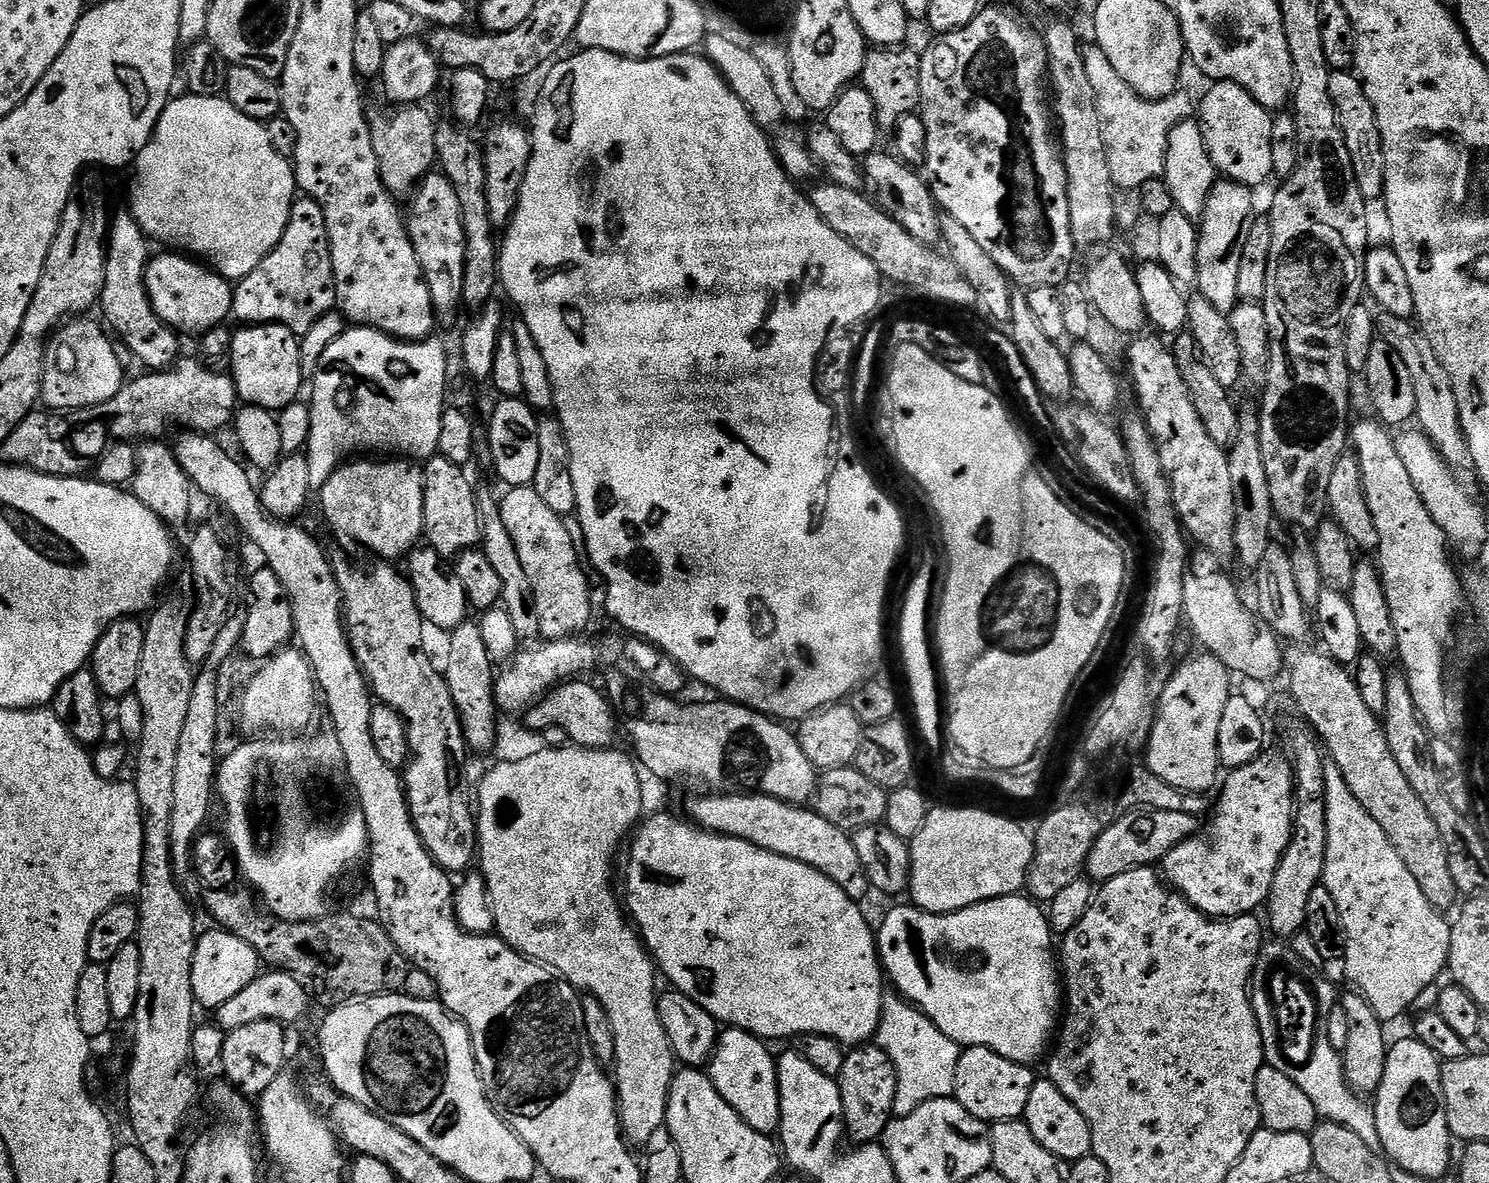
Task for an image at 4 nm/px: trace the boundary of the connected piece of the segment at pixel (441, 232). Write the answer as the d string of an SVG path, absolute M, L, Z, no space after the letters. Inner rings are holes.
M433 170L417 184L410 203L412 205L406 208L408 237L430 286L430 298L436 307L439 323L452 324L456 320L456 307L464 304L466 230L462 218L462 202L458 202L458 193L450 178L446 178L439 170Z

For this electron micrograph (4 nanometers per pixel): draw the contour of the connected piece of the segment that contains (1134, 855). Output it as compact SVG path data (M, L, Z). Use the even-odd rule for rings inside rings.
M1149 808L1147 810L1128 810L1120 815L1124 816L1118 817L1113 824L1109 823L1090 850L1086 865L1086 876L1093 882L1118 878L1118 874L1126 874L1126 870L1155 865L1157 862L1163 861L1164 855L1170 849L1178 846L1183 840L1188 840L1191 836L1197 835L1198 832L1198 828L1196 828L1197 817L1190 814L1178 814L1178 810L1154 810Z

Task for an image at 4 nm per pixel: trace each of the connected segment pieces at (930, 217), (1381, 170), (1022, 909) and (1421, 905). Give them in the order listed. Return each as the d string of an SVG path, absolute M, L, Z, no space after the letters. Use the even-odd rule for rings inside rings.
M883 150L868 153L863 157L862 167L869 185L876 187L875 199L894 222L898 222L912 236L923 244L935 245L941 239L940 218L941 209L936 199L932 197L932 189L928 181L915 167L909 166L895 155L887 156Z
M1352 70L1330 71L1330 98L1336 107L1340 128L1344 131L1346 148L1350 150L1350 162L1354 166L1354 178L1362 190L1365 200L1379 201L1384 194L1386 166L1384 165L1384 143L1378 130L1378 118L1374 106L1366 96L1364 83Z
M1024 894L994 898L981 904L975 904L969 908L963 908L957 912L923 912L921 908L915 906L907 907L890 909L885 914L880 928L878 924L880 963L886 973L887 979L891 983L892 980L896 983L895 991L910 1003L915 1004L917 1008L922 1009L934 1022L934 1026L938 1026L938 1030L942 1030L942 1034L946 1034L946 1038L950 1038L955 1044L969 1048L989 1048L998 1054L1002 1054L1002 1058L1010 1058L1019 1064L1035 1065L1035 1060L1044 1051L1046 1051L1045 1053L1049 1051L1050 1045L1054 1040L1054 1033L1058 1028L1058 1021L1062 1016L1062 980L1058 975L1057 953L1056 956L1052 953L1054 933L1045 909L1043 912L1040 909L1043 907L1037 901Z
M1331 762L1324 765L1323 801L1324 809L1326 810L1326 862L1324 863L1324 879L1322 882L1326 886L1326 890L1330 890L1330 894L1334 894L1334 902L1338 902L1338 914L1340 915L1342 930L1344 931L1344 951L1342 953L1344 972L1352 979L1351 987L1370 1001L1378 1015L1382 1018L1400 1016L1439 978L1440 971L1443 973L1447 969L1450 942L1452 941L1451 923L1447 919L1444 921L1440 917L1443 916L1441 909L1434 907L1426 898L1426 894L1422 894L1422 886L1418 886L1414 874L1410 874L1406 862L1402 862L1400 851L1390 842L1386 830L1382 830L1382 826L1378 826L1378 822L1374 822L1374 818L1365 810L1362 802L1352 792L1352 788L1346 782L1342 770L1338 770L1338 766Z

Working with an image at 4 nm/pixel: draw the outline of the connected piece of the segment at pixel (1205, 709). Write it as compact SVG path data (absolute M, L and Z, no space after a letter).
M1199 654L1193 660L1188 660L1172 677L1168 680L1168 685L1164 688L1164 693L1161 691L1158 696L1158 715L1153 719L1152 732L1148 735L1148 742L1146 745L1146 751L1148 751L1148 760L1146 760L1146 767L1154 774L1158 774L1158 778L1162 778L1166 782L1170 782L1170 786L1178 786L1178 790L1183 792L1203 792L1205 794L1211 793L1211 788L1215 789L1218 784L1218 777L1222 772L1222 765L1220 762L1220 750L1218 748L1218 728L1222 726L1222 710L1226 710L1226 702L1229 696L1233 695L1234 688L1228 679L1230 679L1230 673L1228 668L1222 662L1218 662L1218 658L1207 654Z

